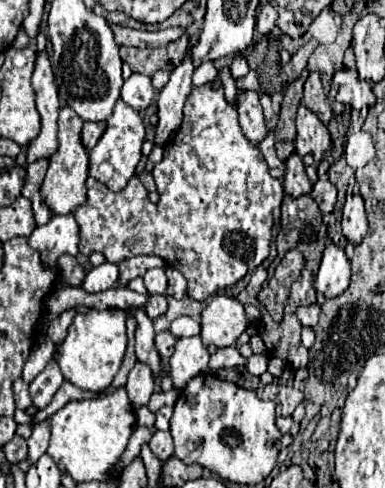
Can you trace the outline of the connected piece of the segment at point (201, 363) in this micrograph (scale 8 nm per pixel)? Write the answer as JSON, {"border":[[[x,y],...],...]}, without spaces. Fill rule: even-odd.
{"border":[[[201,337],[177,339],[175,353],[171,357],[171,379],[177,391],[181,391],[191,377],[207,373],[207,367],[209,353],[201,343]]]}

